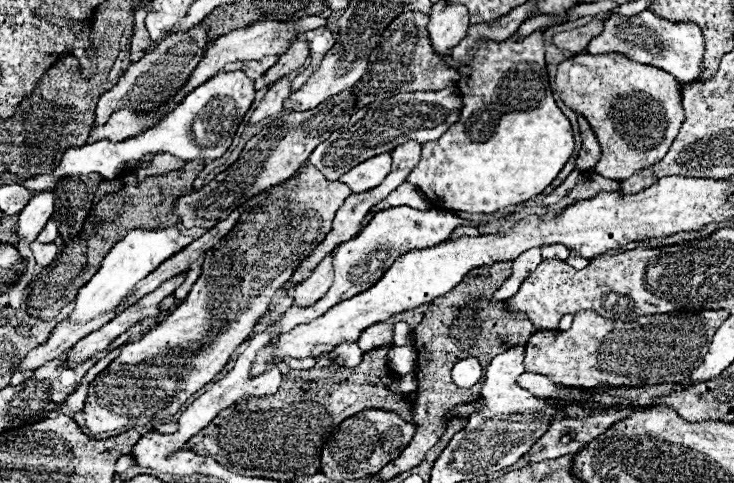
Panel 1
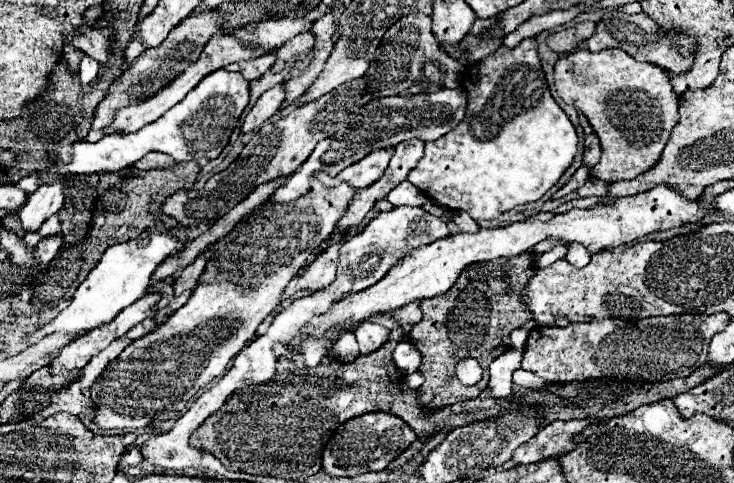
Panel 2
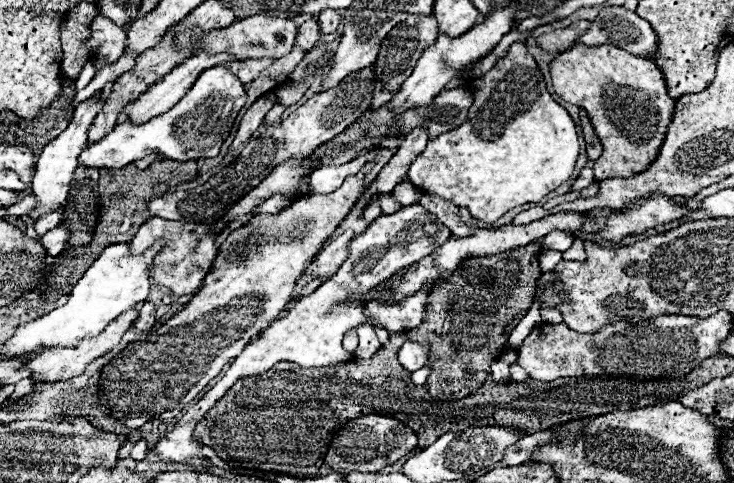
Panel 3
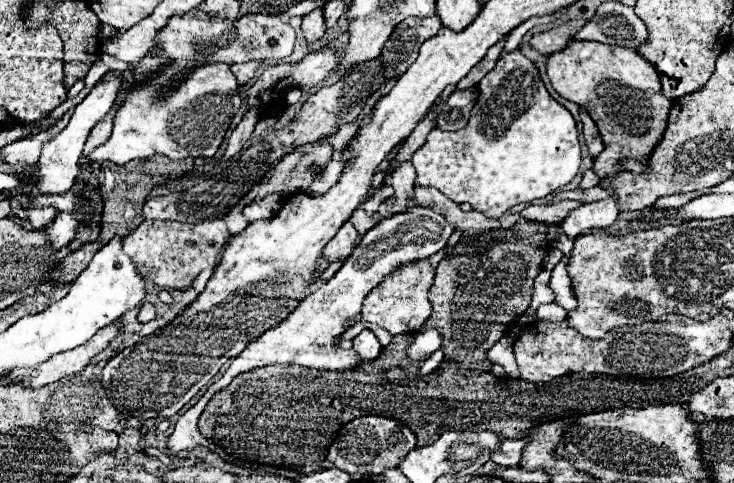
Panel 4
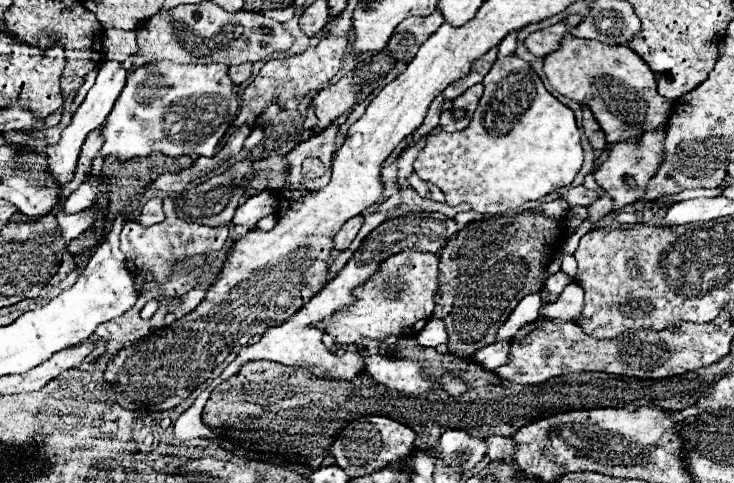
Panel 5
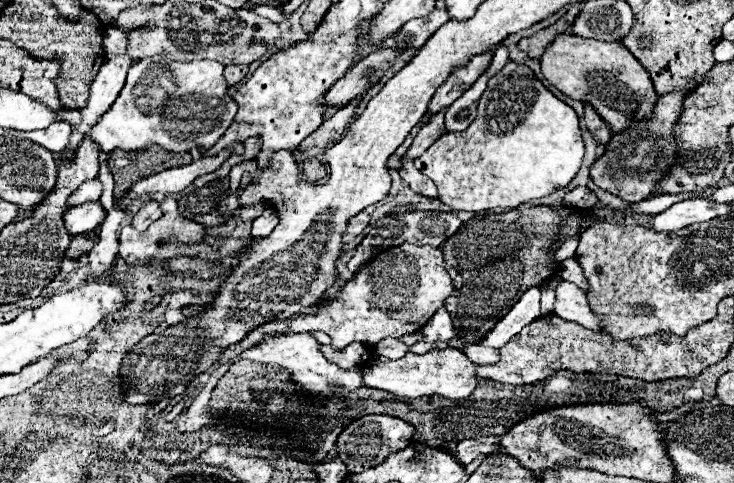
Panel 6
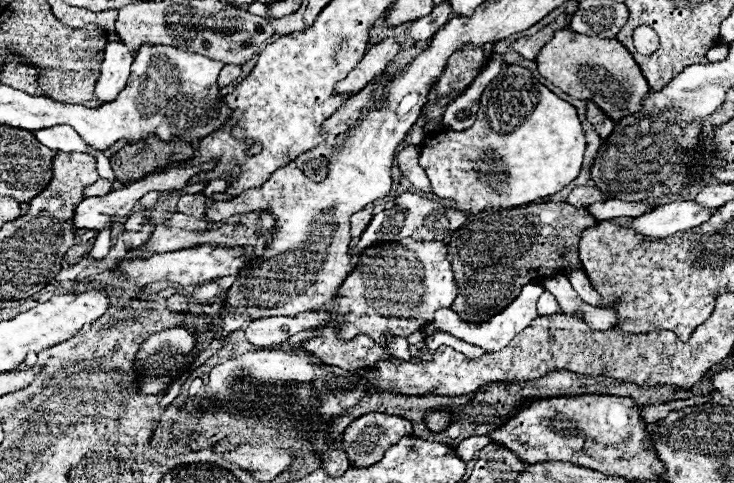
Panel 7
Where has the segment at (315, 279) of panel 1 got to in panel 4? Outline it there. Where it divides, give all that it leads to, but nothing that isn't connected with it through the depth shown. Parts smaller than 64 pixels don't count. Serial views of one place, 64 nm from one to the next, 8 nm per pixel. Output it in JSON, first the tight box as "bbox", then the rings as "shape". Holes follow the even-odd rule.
{"bbox":[322,222,358,264],"shape":[[[346,222],[338,234],[330,240],[330,244],[326,244],[324,252],[322,252],[322,258],[326,260],[326,264],[332,264],[332,262],[338,262],[338,260],[346,260],[354,248],[358,240],[358,232],[354,230],[354,226],[350,222]]]}

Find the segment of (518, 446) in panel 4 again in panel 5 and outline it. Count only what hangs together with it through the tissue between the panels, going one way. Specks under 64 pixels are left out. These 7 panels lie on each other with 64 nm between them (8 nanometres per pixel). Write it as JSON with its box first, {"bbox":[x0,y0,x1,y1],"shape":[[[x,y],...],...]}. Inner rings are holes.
{"bbox":[486,438,514,462],"shape":[[[488,438],[486,440],[490,460],[510,460],[514,462],[514,440],[510,438]]]}

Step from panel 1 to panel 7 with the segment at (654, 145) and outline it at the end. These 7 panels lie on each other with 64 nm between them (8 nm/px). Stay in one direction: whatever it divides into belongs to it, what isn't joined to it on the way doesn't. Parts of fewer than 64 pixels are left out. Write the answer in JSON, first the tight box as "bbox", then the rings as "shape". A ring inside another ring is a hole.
{"bbox":[536,30,652,124],"shape":[[[558,30],[542,48],[536,62],[540,74],[548,82],[572,98],[592,100],[616,124],[622,122],[622,118],[638,112],[638,108],[642,108],[642,96],[652,92],[632,54],[618,40],[600,40],[576,34],[572,30]]]}

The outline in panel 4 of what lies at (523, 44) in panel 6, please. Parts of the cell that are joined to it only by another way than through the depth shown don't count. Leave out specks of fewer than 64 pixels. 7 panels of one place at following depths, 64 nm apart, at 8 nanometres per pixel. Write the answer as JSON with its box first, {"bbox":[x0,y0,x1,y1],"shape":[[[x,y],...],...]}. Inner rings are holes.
{"bbox":[530,20,586,54],"shape":[[[574,20],[574,24],[568,22],[558,28],[552,28],[550,32],[534,34],[530,40],[530,46],[536,48],[540,54],[554,54],[554,52],[562,50],[574,38],[574,32],[578,32],[578,28],[582,28],[582,24],[586,24],[586,20]]]}

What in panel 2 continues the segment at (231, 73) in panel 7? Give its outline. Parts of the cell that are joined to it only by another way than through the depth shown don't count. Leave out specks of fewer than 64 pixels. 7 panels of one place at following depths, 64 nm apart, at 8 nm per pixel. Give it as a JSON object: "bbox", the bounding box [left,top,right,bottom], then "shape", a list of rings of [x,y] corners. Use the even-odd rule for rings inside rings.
{"bbox":[240,54,274,80],"shape":[[[274,54],[260,56],[256,60],[240,61],[240,73],[246,80],[256,80],[274,66]]]}

